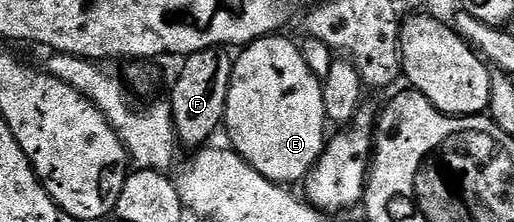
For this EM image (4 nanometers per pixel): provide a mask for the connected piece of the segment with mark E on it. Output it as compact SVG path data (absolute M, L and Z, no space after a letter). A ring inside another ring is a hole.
M285 35L261 37L236 54L223 129L229 132L228 144L232 151L238 153L255 171L259 171L259 175L289 187L292 181L304 182L309 172L317 166L317 160L327 144L327 118L323 107L322 78L315 76L311 67L307 67L300 48L281 36Z

